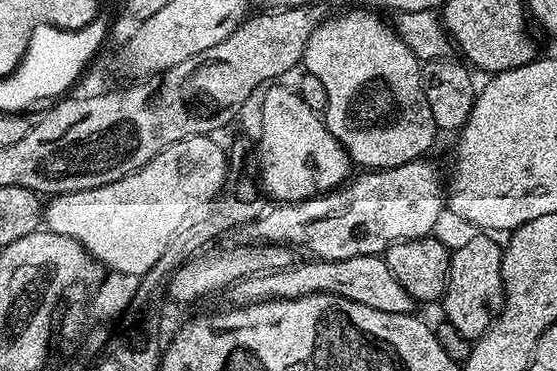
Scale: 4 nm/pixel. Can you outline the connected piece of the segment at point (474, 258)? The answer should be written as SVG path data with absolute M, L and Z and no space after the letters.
M475 232L468 242L463 242L459 247L454 247L451 256L451 267L447 273L447 291L444 292L441 299L441 307L445 313L446 321L461 332L465 340L474 340L480 338L486 330L495 323L495 318L503 310L503 281L501 280L501 256L503 255L503 246L495 243L490 233Z

